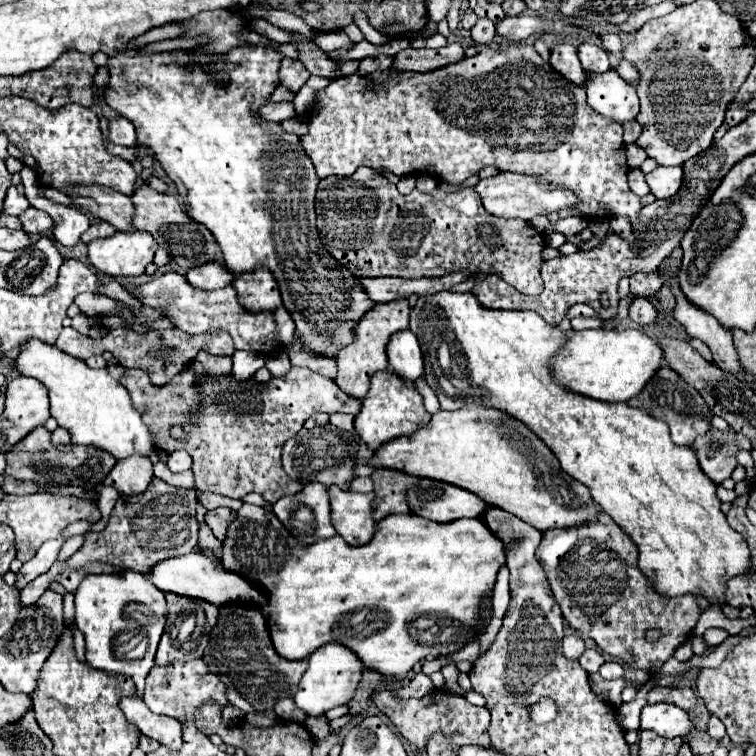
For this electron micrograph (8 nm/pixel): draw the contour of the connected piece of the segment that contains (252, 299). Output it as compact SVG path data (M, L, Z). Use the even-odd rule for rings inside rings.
M255 266L251 274L237 276L233 286L239 294L241 306L251 312L259 312L259 310L273 312L277 306L283 304L273 274L263 266Z

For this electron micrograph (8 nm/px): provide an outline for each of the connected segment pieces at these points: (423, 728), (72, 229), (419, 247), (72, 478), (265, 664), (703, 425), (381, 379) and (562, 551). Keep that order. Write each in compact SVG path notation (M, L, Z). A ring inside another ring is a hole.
M384 690L373 693L371 698L378 709L385 716L389 716L389 720L397 726L397 730L403 734L403 738L407 738L417 748L425 748L427 740L437 730L445 732L451 738L451 742L457 744L457 746L473 744L473 746L489 748L489 744L491 744L489 738L487 738L487 726L489 726L489 712L487 712L487 708L485 706L483 708L473 706L463 696L455 696L455 694L449 694L445 690L437 690L437 692L431 692L431 694L423 696L423 698L401 702L397 698L393 698L392 691Z
M25 166L21 170L21 178L23 178L25 196L27 196L29 204L37 210L47 212L53 218L53 224L55 224L51 230L53 238L63 246L75 246L79 242L81 234L89 228L89 218L85 214L81 214L77 208L47 200L39 192L39 186L35 184L35 172L29 166Z
M361 166L353 176L327 176L319 182L319 188L317 188L317 200L315 200L315 208L317 208L317 230L319 230L319 238L321 238L321 244L325 246L327 252L331 252L331 256L335 260L339 260L339 264L343 264L345 268L349 268L351 272L355 272L357 276L397 276L397 278L441 278L445 274L453 274L453 272L463 272L463 270L469 270L469 272L475 272L475 274L497 274L501 276L507 284L511 284L513 288L517 288L521 294L539 294L543 292L543 280L539 276L539 268L543 264L541 260L541 252L545 248L545 236L541 236L535 228L529 226L529 222L525 220L499 220L497 216L487 216L487 212L483 212L483 206L481 206L481 200L479 200L479 194L473 190L473 188L463 188L459 192L441 192L437 190L435 196L431 194L423 194L419 190L413 190L409 196L401 196L395 188L393 182L389 182L383 174L367 168L367 166ZM481 224L491 224L495 230L497 230L497 240L491 244L491 242L485 242L479 234L477 234L477 228Z
M37 426L27 438L23 438L19 444L11 446L7 452L7 474L17 480L31 480L39 482L43 486L55 486L55 484L71 484L81 486L83 490L99 486L109 470L115 466L115 456L109 452L103 452L95 446L53 446L51 434Z
M225 604L219 608L219 622L213 632L213 642L209 642L205 650L203 662L215 668L215 674L225 686L239 690L239 694L247 698L247 702L253 704L257 712L273 708L273 704L279 700L279 694L281 698L293 698L299 680L307 670L307 658L299 662L281 658L279 662L279 654L275 652L269 636L265 614L253 606L247 608L245 604Z
M661 366L655 376L645 384L645 388L641 390L641 394L637 394L635 398L627 400L629 406L633 408L641 408L645 412L649 412L651 416L663 420L669 430L671 430L671 438L675 440L675 444L683 444L683 446L691 446L691 442L695 440L695 436L701 436L703 432L709 430L709 420L711 420L711 412L705 404L705 400L699 396L699 392L695 392L695 388L691 388L677 372L673 372L669 366Z
M385 370L385 372L377 372L371 378L371 388L363 400L363 408L355 416L355 430L365 440L365 444L375 452L389 438L413 434L415 430L423 428L429 420L431 414L427 414L421 394L411 384L405 384L395 372Z
M603 510L597 514L593 522L543 532L535 556L543 566L547 580L551 582L551 592L557 604L561 606L563 618L569 622L569 626L589 636L593 642L597 642L597 646L603 652L627 662L631 668L657 674L661 666L673 656L673 652L691 638L693 628L701 616L701 610L691 594L679 598L665 598L653 590L651 582L643 576L643 572L637 566L637 546ZM647 630L659 630L659 640L649 642L645 636Z

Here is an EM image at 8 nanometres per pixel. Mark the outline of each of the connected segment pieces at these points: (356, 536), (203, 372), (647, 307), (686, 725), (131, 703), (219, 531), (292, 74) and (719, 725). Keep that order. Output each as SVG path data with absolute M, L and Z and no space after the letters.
M327 488L331 502L331 524L339 536L351 546L363 546L373 538L375 520L371 516L371 504L375 494L345 492L341 488Z
M199 352L199 356L193 362L195 380L199 382L203 376L211 376L211 378L227 376L227 374L231 374L231 364L233 362L229 356L213 356L207 352Z
M635 296L629 304L629 318L637 324L653 324L657 316L655 306L647 300L647 298L639 298Z
M647 704L641 712L641 730L653 730L665 738L687 736L697 726L695 716L675 704Z
M129 696L121 700L121 710L125 714L125 718L137 726L137 730L143 736L149 736L153 740L157 740L159 744L171 748L171 750L179 750L181 748L181 722L175 718L167 718L167 716L159 716L153 714L143 700L137 700L137 696Z
M217 508L217 510L207 512L205 522L211 526L215 538L219 538L219 540L223 542L225 536L227 536L227 528L229 528L229 524L235 520L235 516L237 516L235 510L229 510L229 508Z
M283 58L279 76L281 76L281 84L283 84L287 90L291 90L291 92L299 92L301 86L309 80L311 74L307 72L307 68L305 68L299 60Z
M710 716L707 732L716 741L721 741L726 735L726 729L724 724L715 716Z

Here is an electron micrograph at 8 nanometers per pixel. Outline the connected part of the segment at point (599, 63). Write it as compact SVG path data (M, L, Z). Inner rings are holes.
M585 42L577 48L577 54L579 54L579 60L587 72L607 72L611 68L609 54L597 44Z

